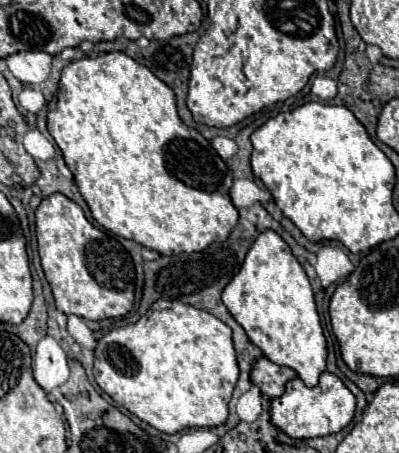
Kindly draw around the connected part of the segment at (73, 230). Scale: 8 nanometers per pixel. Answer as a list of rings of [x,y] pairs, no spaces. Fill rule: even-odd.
[[[53,193],[41,201],[35,211],[37,249],[43,273],[51,285],[55,307],[65,315],[83,319],[109,319],[127,315],[135,299],[135,273],[133,261],[125,247],[91,225],[83,209],[61,193]]]

